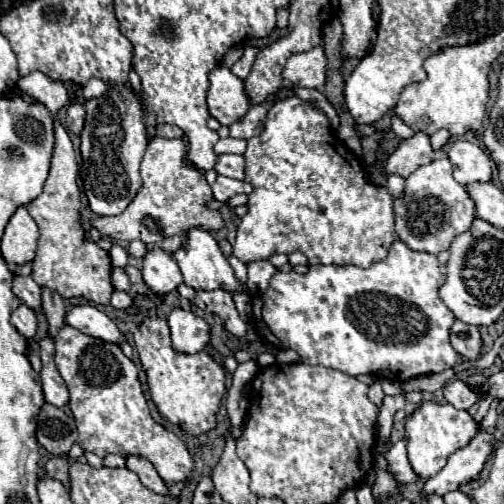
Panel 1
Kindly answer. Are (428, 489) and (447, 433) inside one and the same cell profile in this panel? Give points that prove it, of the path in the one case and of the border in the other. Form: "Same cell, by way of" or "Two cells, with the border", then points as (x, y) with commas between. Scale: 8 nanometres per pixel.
Two cells, with the border (425, 481), (437, 475), (447, 464), (449, 457), (455, 451), (461, 450), (472, 442), (480, 434), (480, 431)

